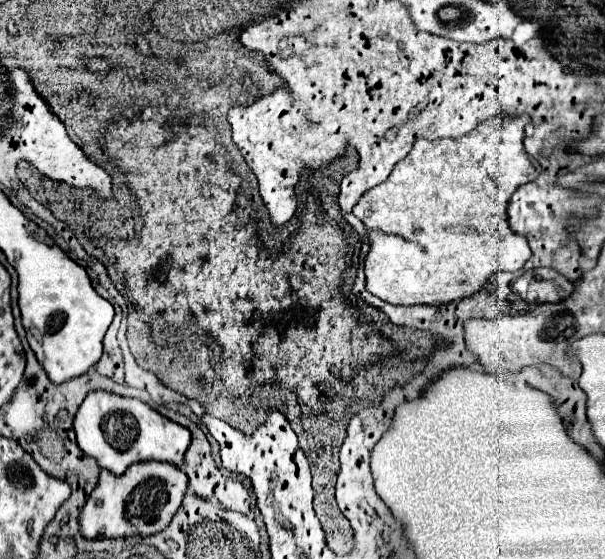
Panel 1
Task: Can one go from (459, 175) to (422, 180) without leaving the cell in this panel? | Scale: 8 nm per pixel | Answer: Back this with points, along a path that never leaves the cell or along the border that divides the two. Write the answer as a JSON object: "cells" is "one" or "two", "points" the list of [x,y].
{"cells":"one","points":[[441,184]]}

